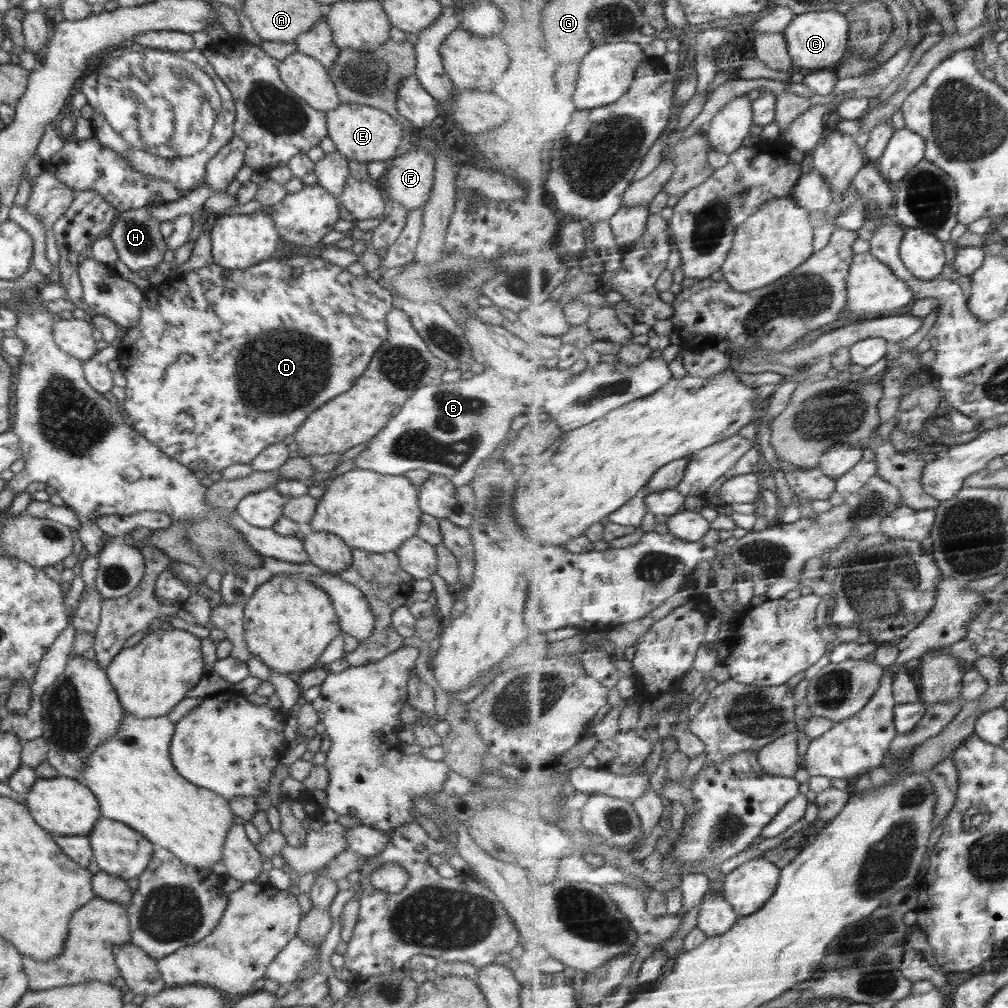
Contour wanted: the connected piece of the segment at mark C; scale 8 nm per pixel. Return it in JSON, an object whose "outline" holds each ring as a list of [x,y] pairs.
{"outline":[[[837,9],[796,15],[785,30],[790,55],[800,71],[833,70],[848,57],[851,42],[851,19]]]}

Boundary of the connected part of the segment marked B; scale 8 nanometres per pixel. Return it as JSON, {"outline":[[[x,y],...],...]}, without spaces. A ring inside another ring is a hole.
{"outline":[[[476,316],[468,317],[460,327],[464,331],[465,339],[471,346],[474,360],[485,366],[484,371],[480,374],[474,373],[472,378],[460,379],[456,382],[450,383],[442,381],[437,385],[426,385],[418,388],[418,390],[414,392],[414,395],[408,398],[404,406],[401,407],[398,415],[392,417],[392,421],[388,422],[388,424],[384,426],[384,429],[380,430],[380,432],[376,434],[376,437],[368,444],[368,448],[360,452],[358,456],[354,458],[355,469],[367,469],[374,471],[377,474],[388,475],[404,475],[409,471],[421,469],[427,471],[431,475],[441,475],[448,478],[448,481],[450,481],[450,483],[452,483],[455,487],[462,486],[464,484],[469,484],[472,480],[474,480],[474,478],[476,478],[477,470],[480,464],[486,462],[486,459],[490,457],[490,454],[498,450],[498,448],[502,447],[507,442],[507,440],[514,434],[514,430],[518,426],[519,422],[523,419],[528,417],[551,417],[559,423],[559,426],[562,428],[564,433],[568,433],[570,430],[574,431],[583,428],[584,426],[588,426],[592,424],[592,422],[596,422],[597,420],[600,420],[600,418],[608,416],[612,410],[618,410],[622,408],[622,406],[626,406],[626,404],[630,404],[630,402],[638,400],[638,398],[644,398],[644,396],[655,394],[665,384],[668,384],[668,382],[674,378],[674,374],[672,374],[672,370],[670,370],[670,363],[664,358],[664,356],[661,355],[661,353],[650,357],[648,360],[642,361],[642,364],[639,364],[638,366],[626,364],[622,360],[613,363],[600,362],[599,365],[596,365],[595,367],[587,367],[587,369],[579,375],[573,375],[569,372],[569,369],[566,366],[566,360],[556,363],[547,363],[544,361],[543,356],[546,350],[542,348],[542,346],[540,346],[540,348],[528,346],[527,334],[524,334],[513,324],[495,325],[483,323]]]}

